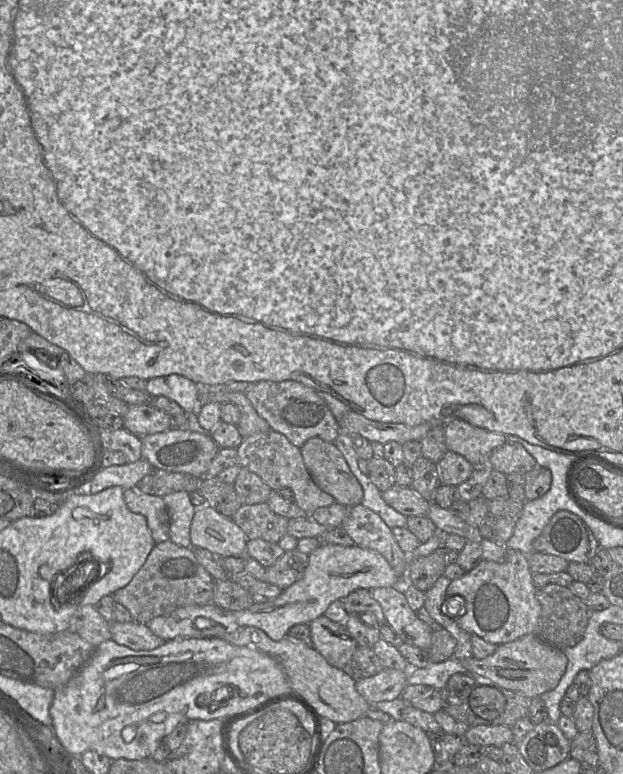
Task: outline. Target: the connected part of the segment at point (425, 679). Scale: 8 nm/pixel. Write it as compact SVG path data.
M454 657L442 662L430 662L423 668L411 668L407 673L407 684L424 684L435 690L446 687L449 678L455 673L468 672L461 661Z

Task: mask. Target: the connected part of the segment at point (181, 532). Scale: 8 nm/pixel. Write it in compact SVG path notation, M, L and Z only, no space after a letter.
M177 491L162 497L169 515L170 540L182 547L190 547L190 526L196 511L189 493Z

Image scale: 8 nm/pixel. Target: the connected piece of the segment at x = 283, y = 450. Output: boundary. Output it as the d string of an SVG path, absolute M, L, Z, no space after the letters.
M273 429L256 433L243 438L236 449L239 466L257 474L274 491L290 488L294 493L294 501L306 513L310 514L317 508L335 502L335 499L313 480L303 461L300 447L294 445L284 434Z

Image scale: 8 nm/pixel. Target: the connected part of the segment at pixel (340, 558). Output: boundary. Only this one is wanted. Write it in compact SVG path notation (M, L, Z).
M323 543L309 554L308 566L303 576L273 600L265 603L253 603L240 611L228 611L239 626L252 626L264 631L272 640L283 639L289 629L297 624L310 624L324 615L328 606L345 598L358 589L373 590L380 587L401 585L401 579L388 561L377 551L355 544L342 546Z

